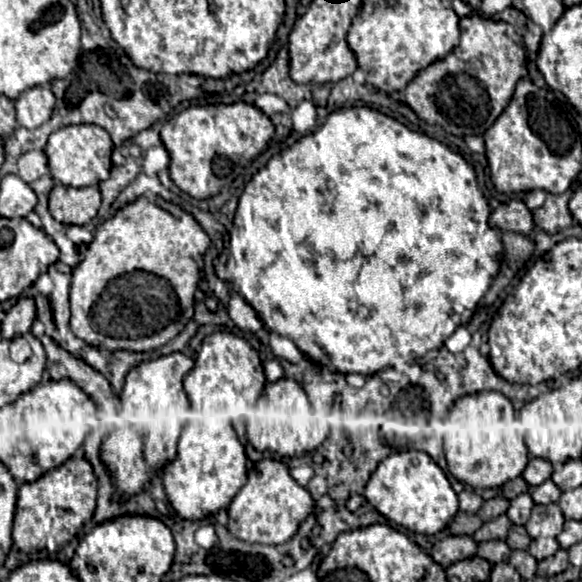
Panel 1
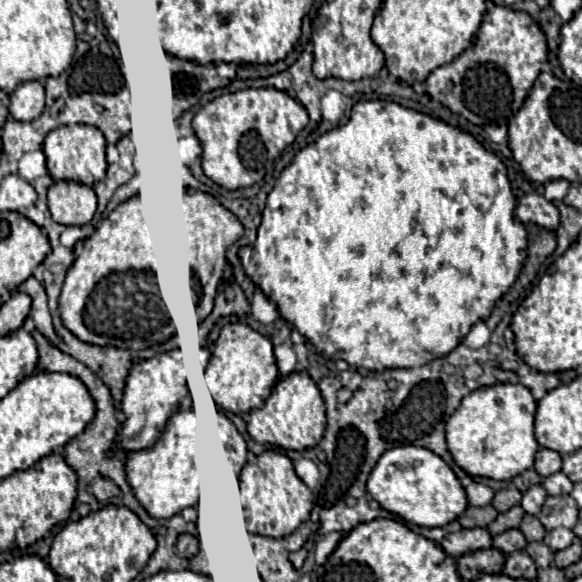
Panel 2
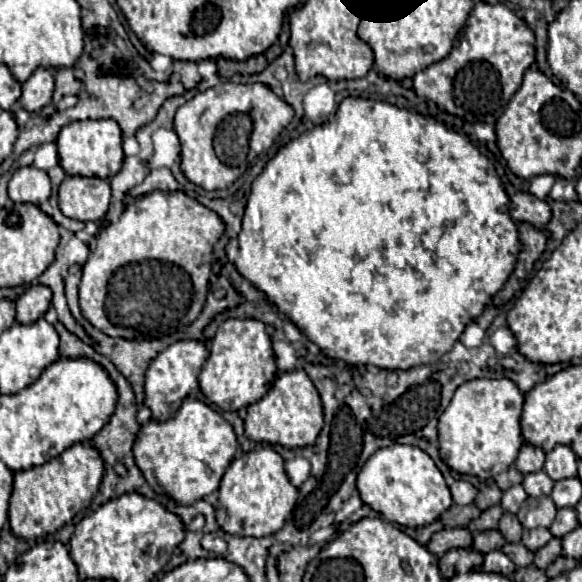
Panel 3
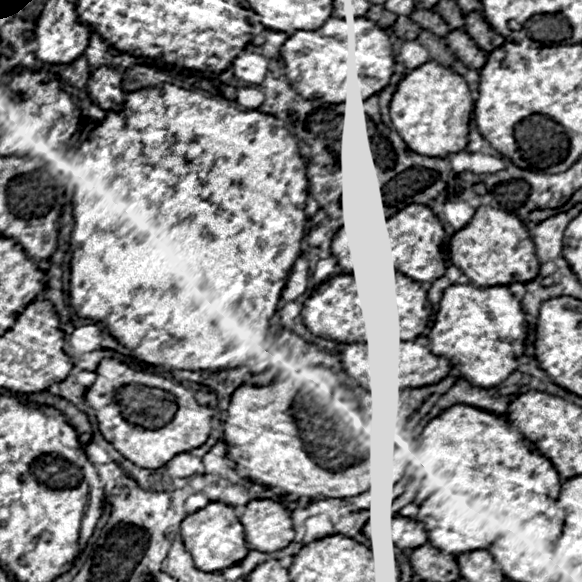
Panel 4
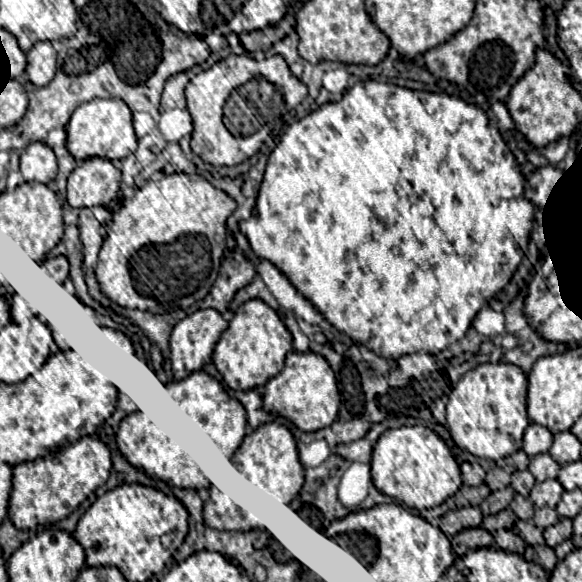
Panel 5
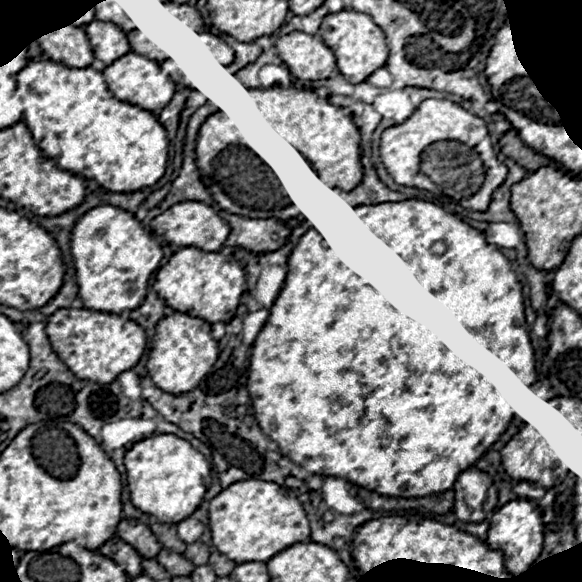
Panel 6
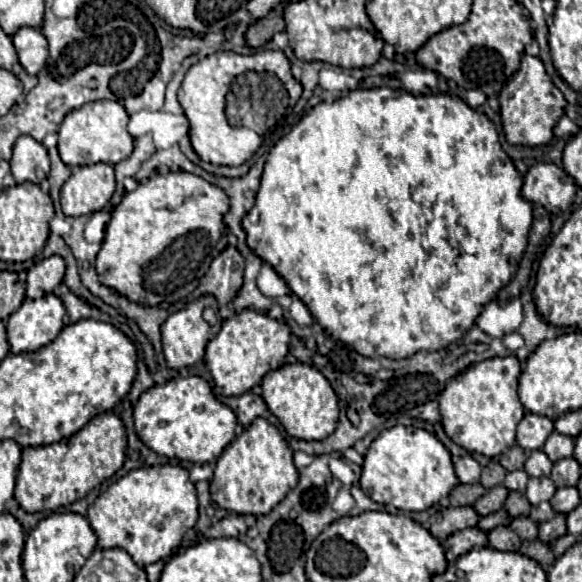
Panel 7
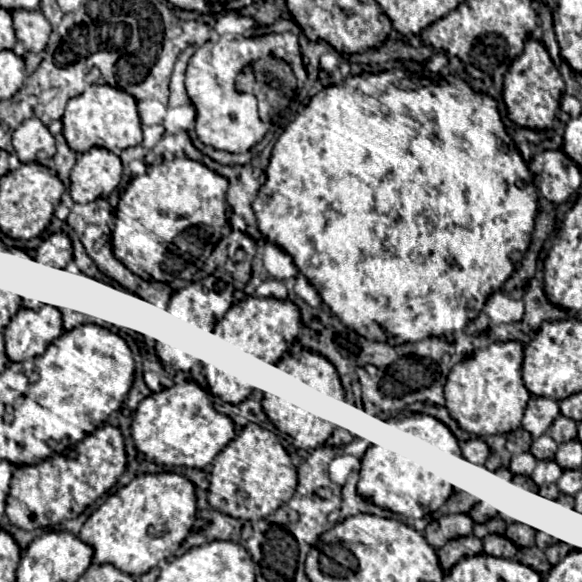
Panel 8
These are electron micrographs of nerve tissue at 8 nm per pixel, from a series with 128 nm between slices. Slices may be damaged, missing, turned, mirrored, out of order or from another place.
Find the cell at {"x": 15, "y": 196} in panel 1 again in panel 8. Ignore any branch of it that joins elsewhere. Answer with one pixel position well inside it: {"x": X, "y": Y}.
{"x": 34, "y": 144}

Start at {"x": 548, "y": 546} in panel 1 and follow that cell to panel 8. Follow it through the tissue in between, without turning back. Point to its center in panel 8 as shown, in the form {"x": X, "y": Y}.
{"x": 550, "y": 493}

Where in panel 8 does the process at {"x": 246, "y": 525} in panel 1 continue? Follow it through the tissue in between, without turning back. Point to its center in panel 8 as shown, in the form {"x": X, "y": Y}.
{"x": 253, "y": 476}

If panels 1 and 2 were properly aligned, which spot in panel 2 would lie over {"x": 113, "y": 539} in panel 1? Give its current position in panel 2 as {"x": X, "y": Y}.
{"x": 85, "y": 544}

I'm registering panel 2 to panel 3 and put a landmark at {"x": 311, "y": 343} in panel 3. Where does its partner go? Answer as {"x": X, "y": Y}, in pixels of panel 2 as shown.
{"x": 314, "y": 342}

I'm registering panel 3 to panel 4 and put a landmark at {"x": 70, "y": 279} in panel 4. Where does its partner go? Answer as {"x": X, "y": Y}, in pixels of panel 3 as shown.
{"x": 385, "y": 97}

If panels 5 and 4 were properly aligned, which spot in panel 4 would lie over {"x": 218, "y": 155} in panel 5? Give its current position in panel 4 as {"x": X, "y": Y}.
{"x": 192, "y": 418}

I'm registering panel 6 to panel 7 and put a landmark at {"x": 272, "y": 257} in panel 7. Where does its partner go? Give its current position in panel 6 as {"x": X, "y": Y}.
{"x": 302, "y": 273}

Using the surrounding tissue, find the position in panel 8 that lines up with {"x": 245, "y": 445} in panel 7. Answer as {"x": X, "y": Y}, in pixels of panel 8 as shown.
{"x": 241, "y": 454}

